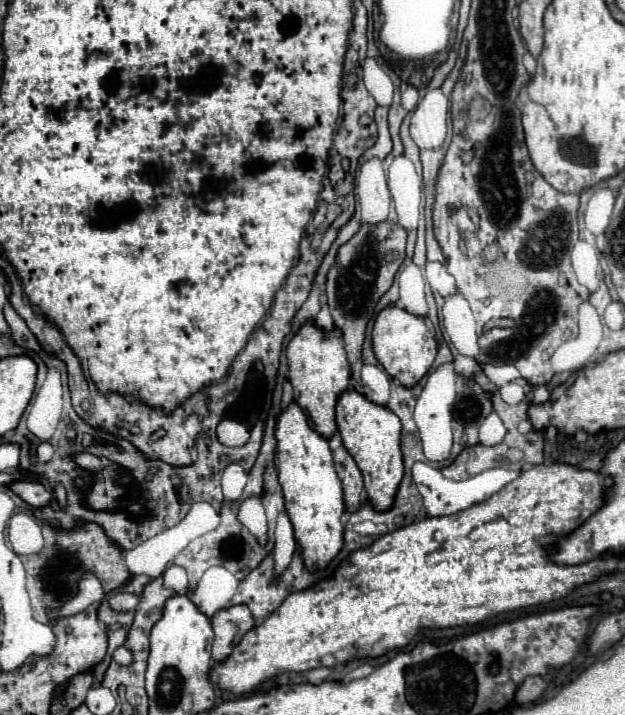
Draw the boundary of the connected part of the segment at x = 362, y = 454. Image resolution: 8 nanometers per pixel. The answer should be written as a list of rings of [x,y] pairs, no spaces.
[[[357,390],[341,392],[335,406],[335,418],[339,434],[343,438],[343,446],[349,450],[349,454],[355,458],[357,466],[363,472],[367,498],[371,500],[375,510],[387,510],[403,478],[403,460],[399,448],[401,420],[387,406],[369,402]]]

